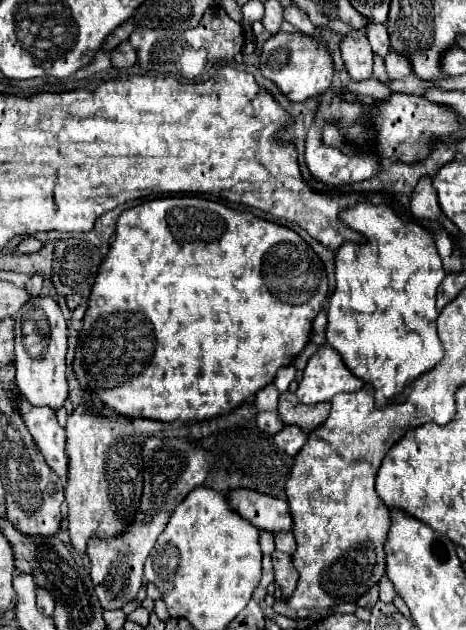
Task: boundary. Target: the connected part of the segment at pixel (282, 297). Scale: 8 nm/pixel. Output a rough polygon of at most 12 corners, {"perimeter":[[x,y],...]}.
{"perimeter":[[124,210],[74,372],[204,420],[272,384],[328,296],[286,226]]}

